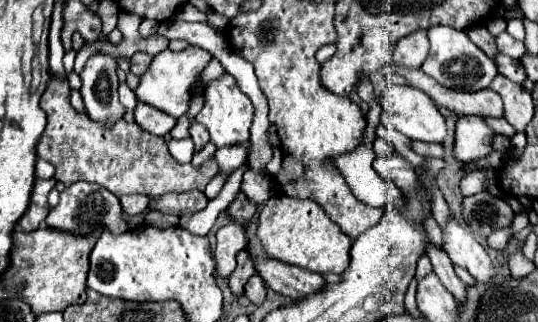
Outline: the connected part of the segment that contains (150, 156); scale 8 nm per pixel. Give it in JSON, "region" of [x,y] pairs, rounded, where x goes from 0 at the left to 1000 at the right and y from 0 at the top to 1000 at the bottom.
{"region":[[[97,233],[86,289],[74,307],[74,332],[86,345],[89,382],[86,407],[67,457],[71,488],[93,500],[104,519],[104,556],[130,581],[141,562],[167,562],[193,575],[216,612],[242,606],[242,599],[268,599],[268,606],[297,606],[320,593],[375,593],[383,575],[405,543],[401,494],[379,500],[372,519],[357,519],[353,506],[331,506],[312,457],[309,438],[294,419],[283,419],[260,401],[249,382],[234,382],[230,370],[219,376],[212,394],[193,401],[178,376],[167,376],[160,351],[145,351],[130,326],[130,270],[123,245],[108,245]]]}

